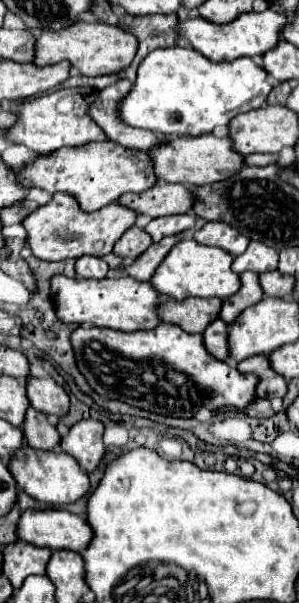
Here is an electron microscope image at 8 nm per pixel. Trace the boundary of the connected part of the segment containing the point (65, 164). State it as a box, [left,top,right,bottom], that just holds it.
[19,142,157,212]

